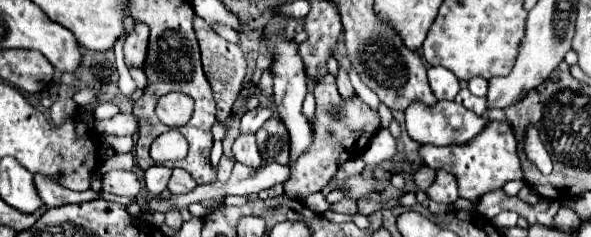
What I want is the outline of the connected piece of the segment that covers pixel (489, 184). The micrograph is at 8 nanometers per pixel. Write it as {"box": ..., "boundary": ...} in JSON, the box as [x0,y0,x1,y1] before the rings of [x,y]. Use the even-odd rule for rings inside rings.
{"box":[420,121,522,203],"boundary":[[[492,121],[480,135],[476,135],[472,141],[468,141],[464,145],[450,145],[450,147],[424,145],[424,147],[420,147],[420,157],[422,157],[424,165],[428,165],[432,169],[444,169],[444,171],[456,175],[459,197],[472,201],[472,203],[478,203],[484,193],[500,189],[508,181],[522,177],[516,137],[514,137],[510,125],[498,123],[498,121]]]}

